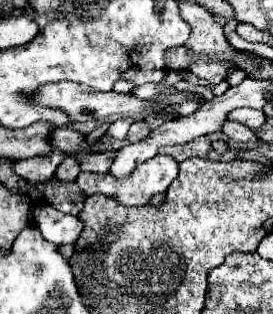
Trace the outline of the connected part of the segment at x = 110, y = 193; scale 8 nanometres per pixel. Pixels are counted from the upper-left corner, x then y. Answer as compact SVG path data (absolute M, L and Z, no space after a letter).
M155 155L153 159L149 159L147 163L137 165L129 177L118 179L109 172L102 174L93 172L80 172L77 177L77 185L81 187L85 197L91 195L107 195L111 199L117 199L121 205L145 205L149 203L149 199L157 193L167 191L167 187L171 185L171 181L179 175L179 161L175 161L171 155Z

